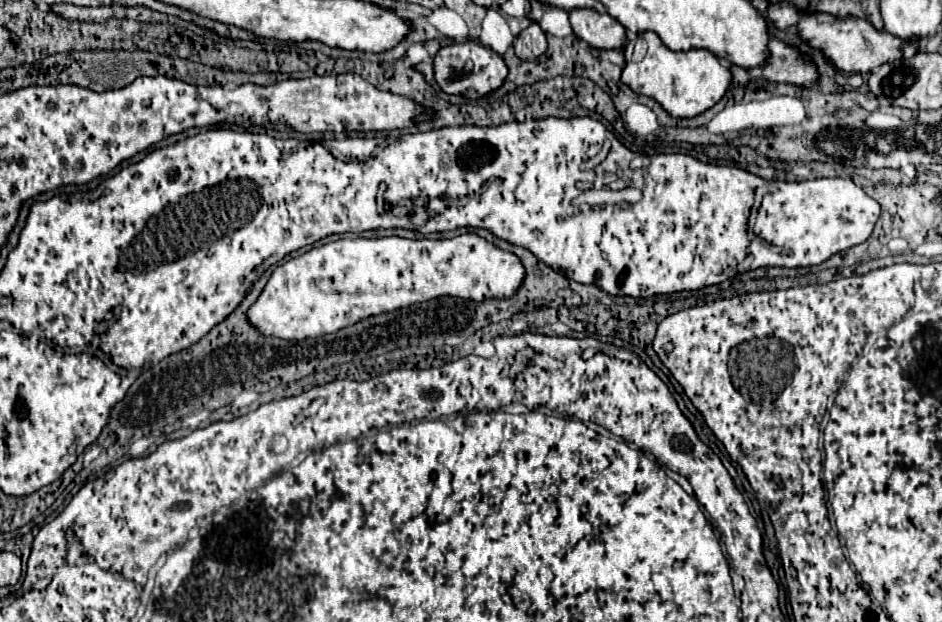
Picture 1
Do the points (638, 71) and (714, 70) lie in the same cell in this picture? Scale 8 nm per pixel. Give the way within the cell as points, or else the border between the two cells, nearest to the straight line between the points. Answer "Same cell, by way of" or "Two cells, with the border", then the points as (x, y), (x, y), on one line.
Same cell, by way of (687, 78), (708, 83)

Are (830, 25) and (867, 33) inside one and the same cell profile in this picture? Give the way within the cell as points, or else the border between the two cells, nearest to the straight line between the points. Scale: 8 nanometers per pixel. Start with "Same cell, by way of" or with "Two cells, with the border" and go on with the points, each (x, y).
Same cell, by way of (867, 30)

